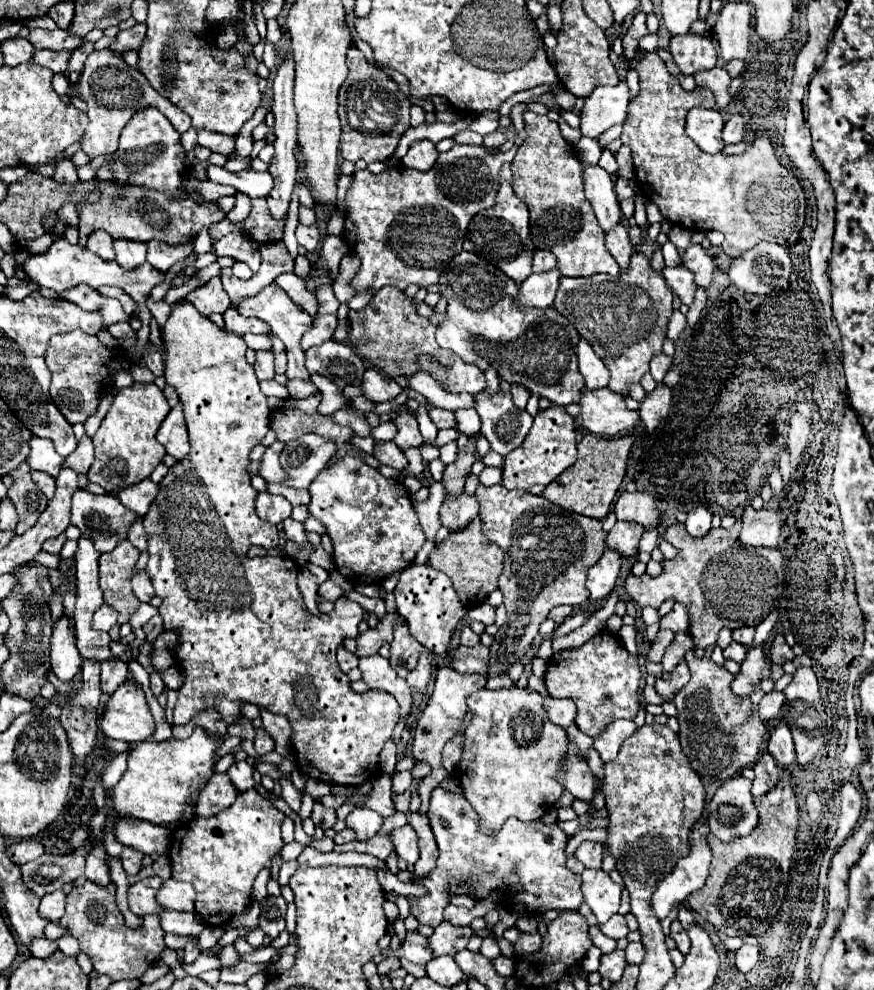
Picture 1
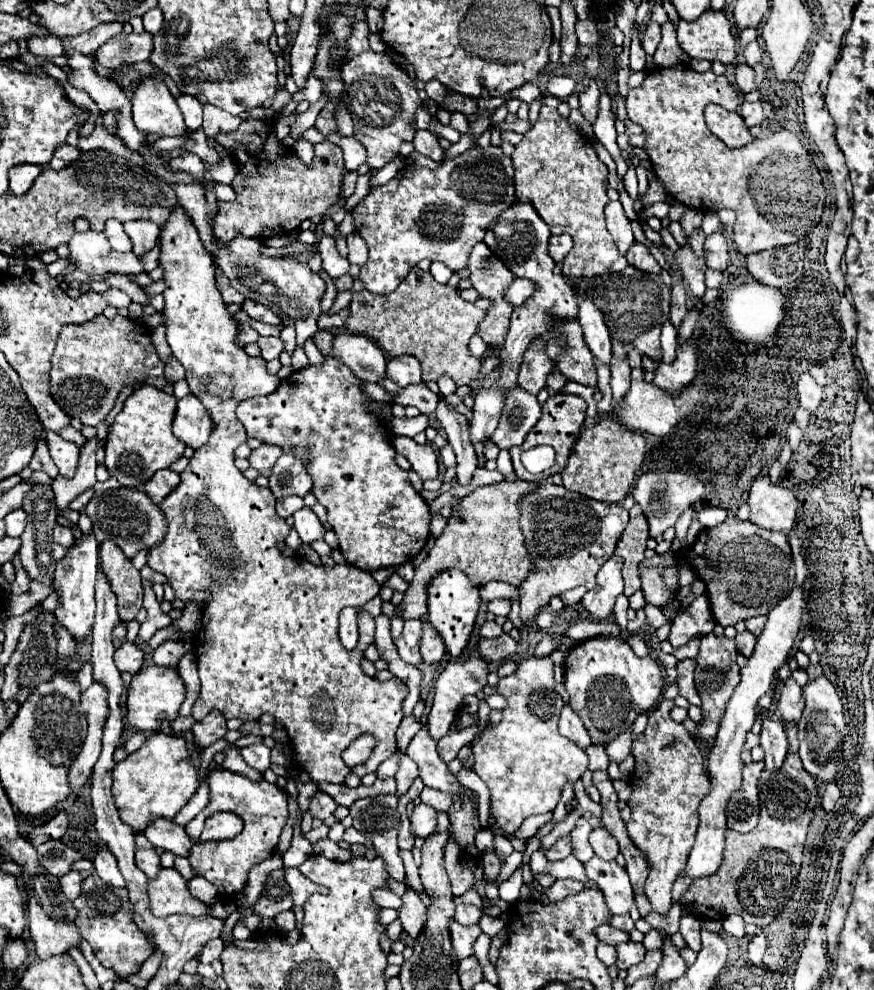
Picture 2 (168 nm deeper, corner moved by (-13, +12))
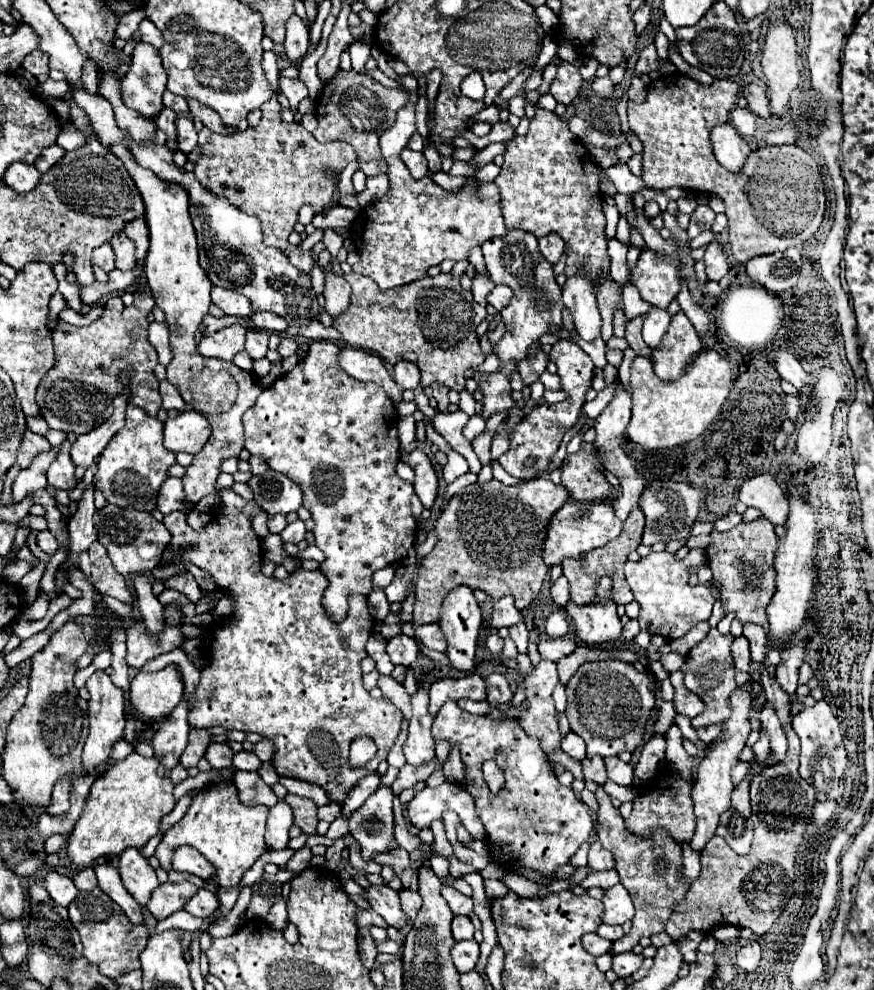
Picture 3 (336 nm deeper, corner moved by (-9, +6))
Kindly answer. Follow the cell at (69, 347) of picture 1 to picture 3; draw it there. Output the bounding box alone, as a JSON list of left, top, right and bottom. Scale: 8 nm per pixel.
[37,291,161,435]

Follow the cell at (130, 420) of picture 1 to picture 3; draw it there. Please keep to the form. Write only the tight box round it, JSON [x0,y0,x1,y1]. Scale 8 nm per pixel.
[93,405,175,511]

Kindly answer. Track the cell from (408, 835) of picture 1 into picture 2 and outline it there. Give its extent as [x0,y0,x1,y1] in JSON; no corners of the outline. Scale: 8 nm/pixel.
[411,803,437,837]

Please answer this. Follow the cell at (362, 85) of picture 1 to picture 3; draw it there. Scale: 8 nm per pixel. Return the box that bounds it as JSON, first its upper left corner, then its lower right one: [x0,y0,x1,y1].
[313,71,409,177]

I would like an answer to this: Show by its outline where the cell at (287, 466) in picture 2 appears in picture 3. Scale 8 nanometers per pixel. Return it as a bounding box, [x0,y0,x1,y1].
[249,471,303,513]

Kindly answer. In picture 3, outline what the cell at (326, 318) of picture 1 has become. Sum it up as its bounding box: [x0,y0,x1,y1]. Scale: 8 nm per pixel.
[243,341,419,621]

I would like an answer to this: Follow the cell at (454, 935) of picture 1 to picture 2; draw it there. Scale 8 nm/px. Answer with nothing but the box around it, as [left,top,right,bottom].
[451,921,481,959]

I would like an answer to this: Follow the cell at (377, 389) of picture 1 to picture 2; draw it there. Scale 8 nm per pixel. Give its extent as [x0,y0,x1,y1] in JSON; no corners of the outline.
[387,355,421,387]

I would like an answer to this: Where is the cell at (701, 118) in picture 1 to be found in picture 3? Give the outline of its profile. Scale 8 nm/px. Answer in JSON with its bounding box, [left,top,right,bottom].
[711,123,751,171]

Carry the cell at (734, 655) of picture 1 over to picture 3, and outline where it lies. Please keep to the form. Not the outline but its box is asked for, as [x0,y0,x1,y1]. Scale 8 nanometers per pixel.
[733,637,751,671]

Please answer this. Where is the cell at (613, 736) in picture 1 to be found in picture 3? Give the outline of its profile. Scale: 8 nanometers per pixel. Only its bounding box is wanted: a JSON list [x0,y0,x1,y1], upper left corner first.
[605,757,633,787]

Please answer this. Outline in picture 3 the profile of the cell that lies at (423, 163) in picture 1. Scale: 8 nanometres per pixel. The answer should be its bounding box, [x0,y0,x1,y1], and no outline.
[401,147,429,179]

